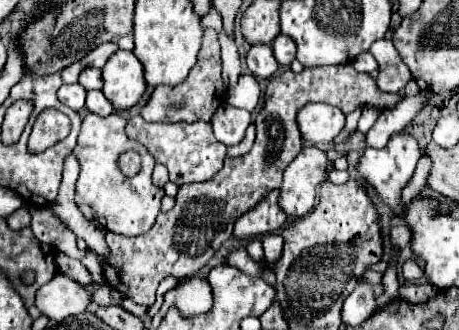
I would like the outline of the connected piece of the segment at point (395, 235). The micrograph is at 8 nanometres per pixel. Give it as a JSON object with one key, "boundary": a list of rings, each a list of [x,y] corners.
{"boundary":[[[401,224],[390,229],[389,238],[394,246],[398,246],[403,249],[409,244],[411,233],[405,224]]]}

